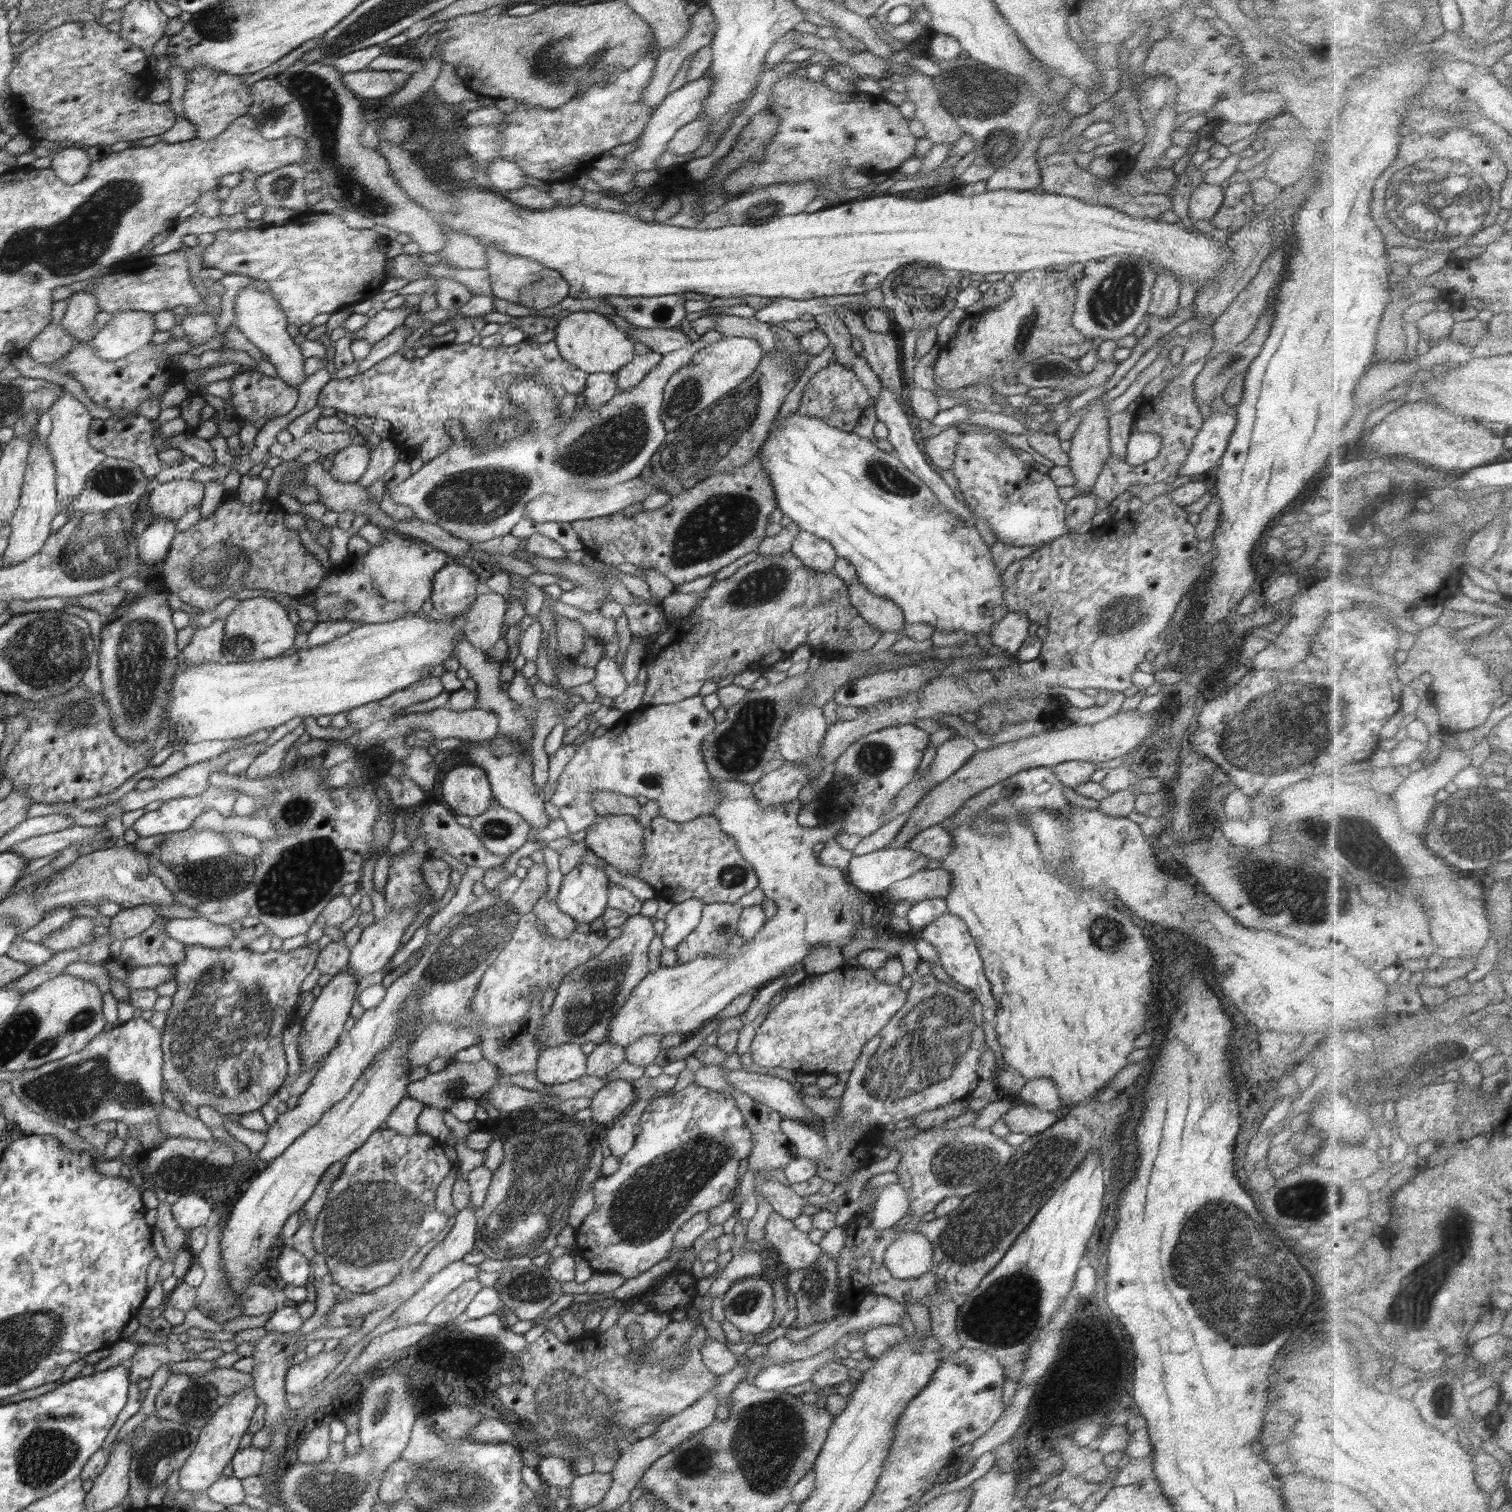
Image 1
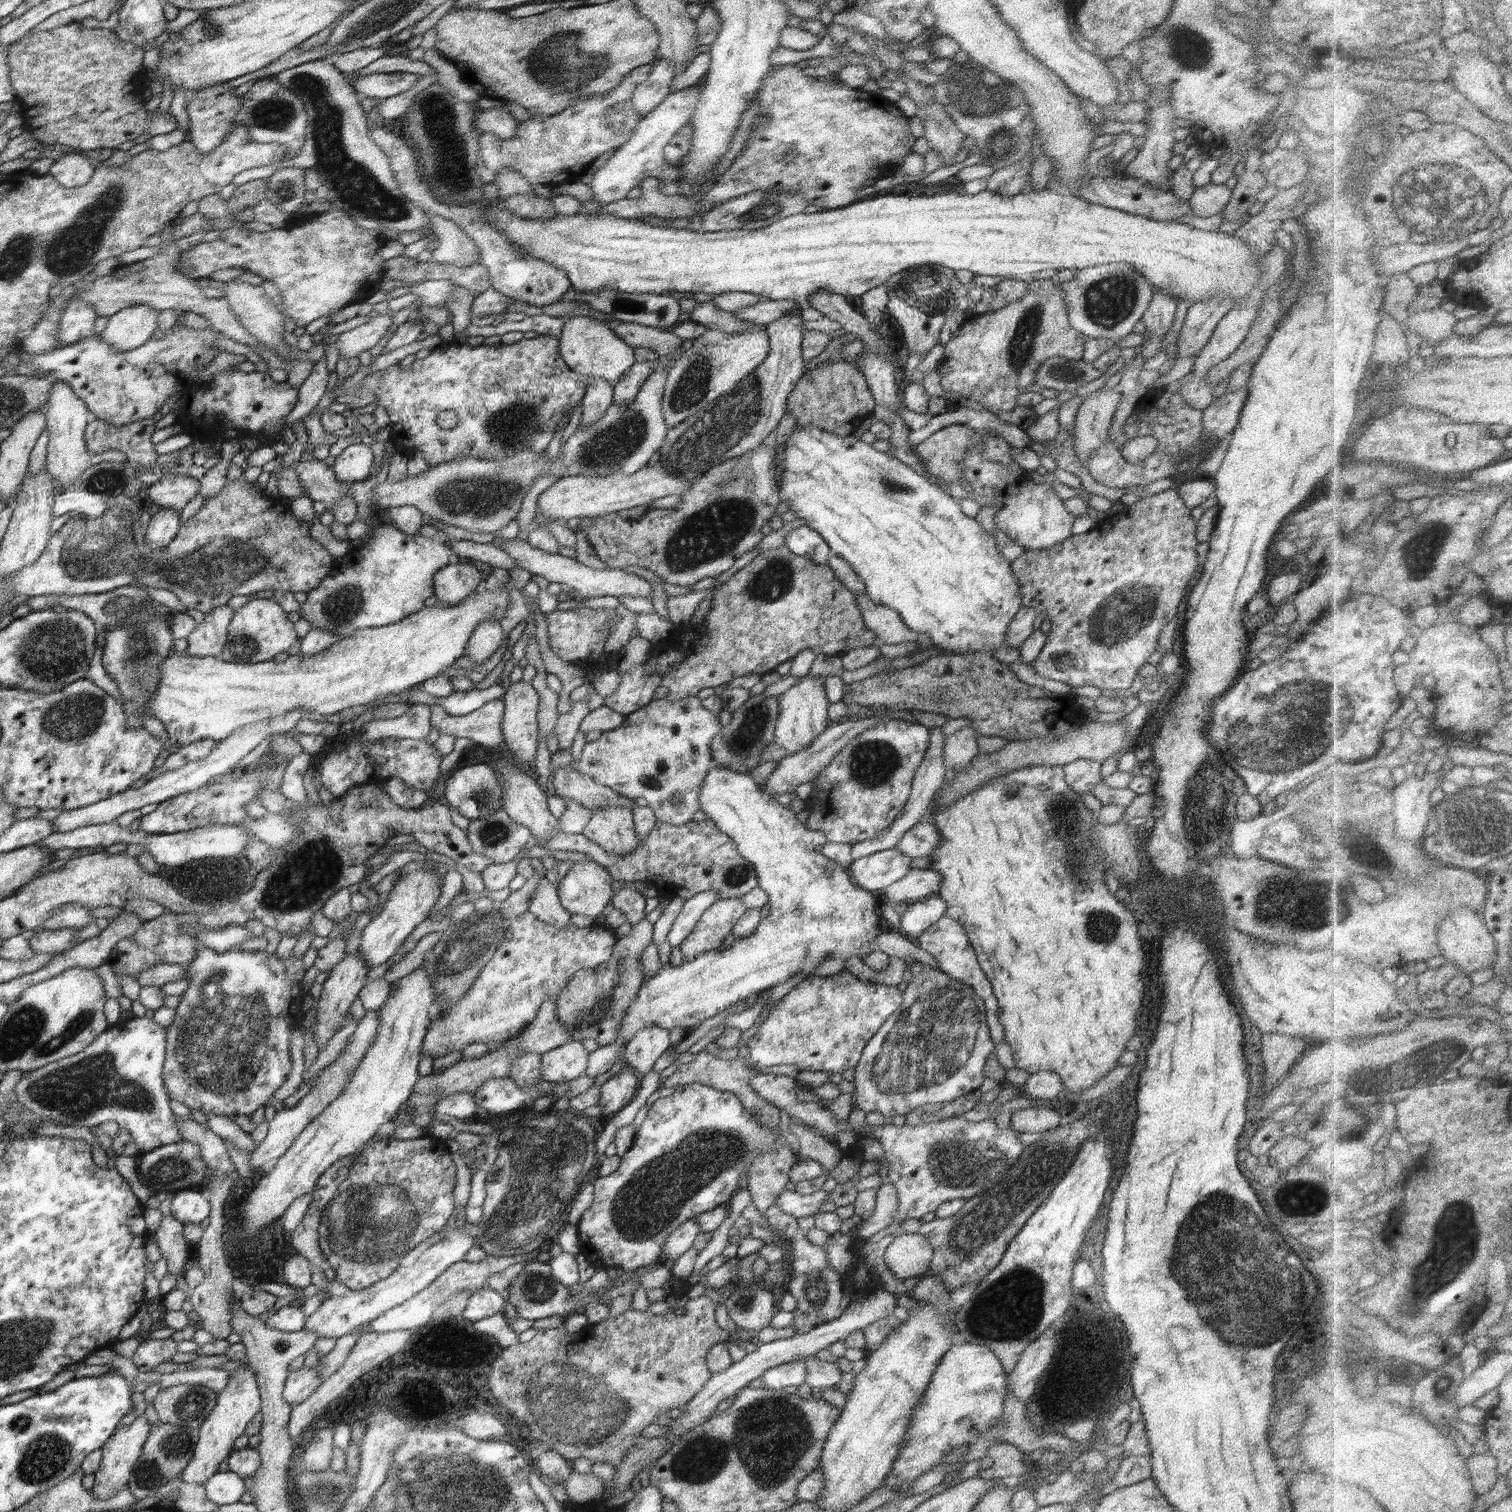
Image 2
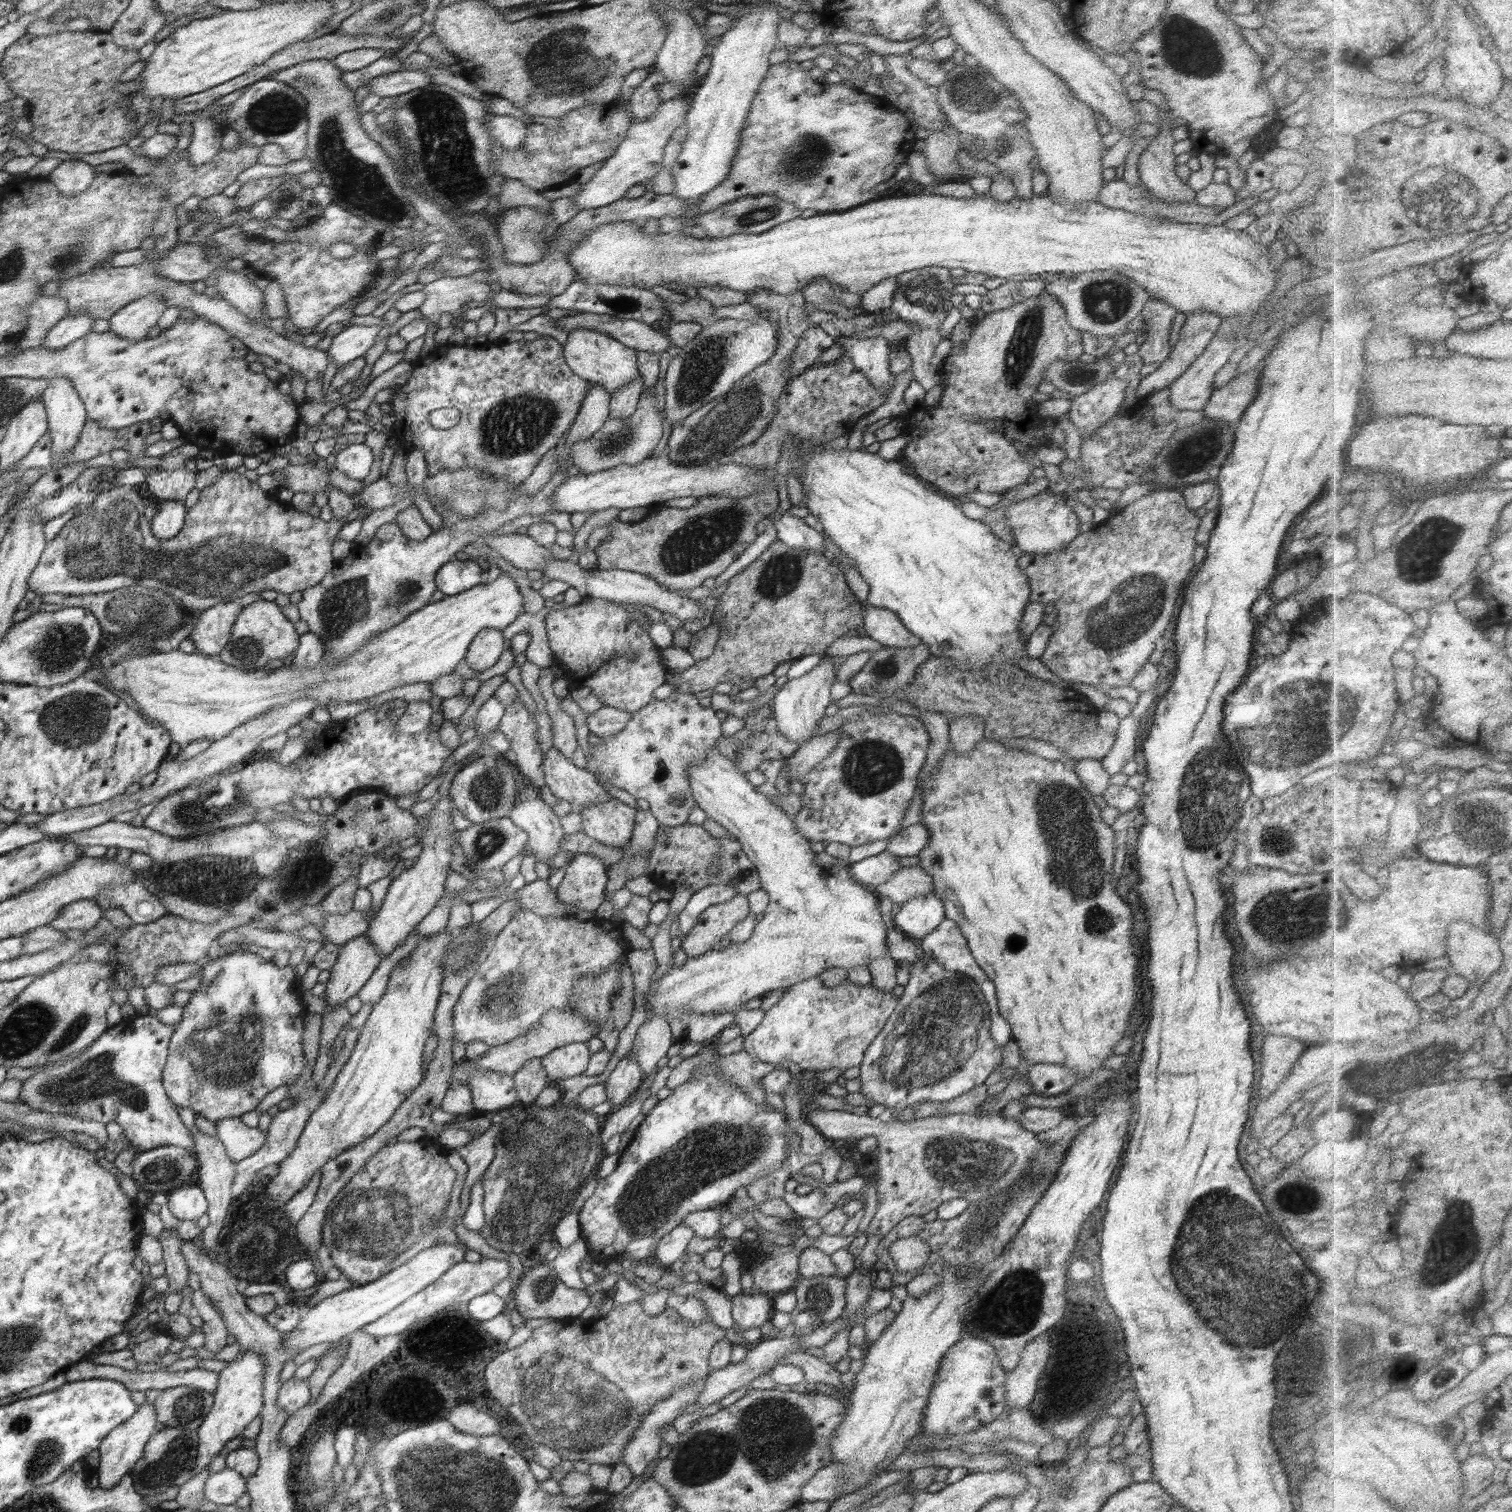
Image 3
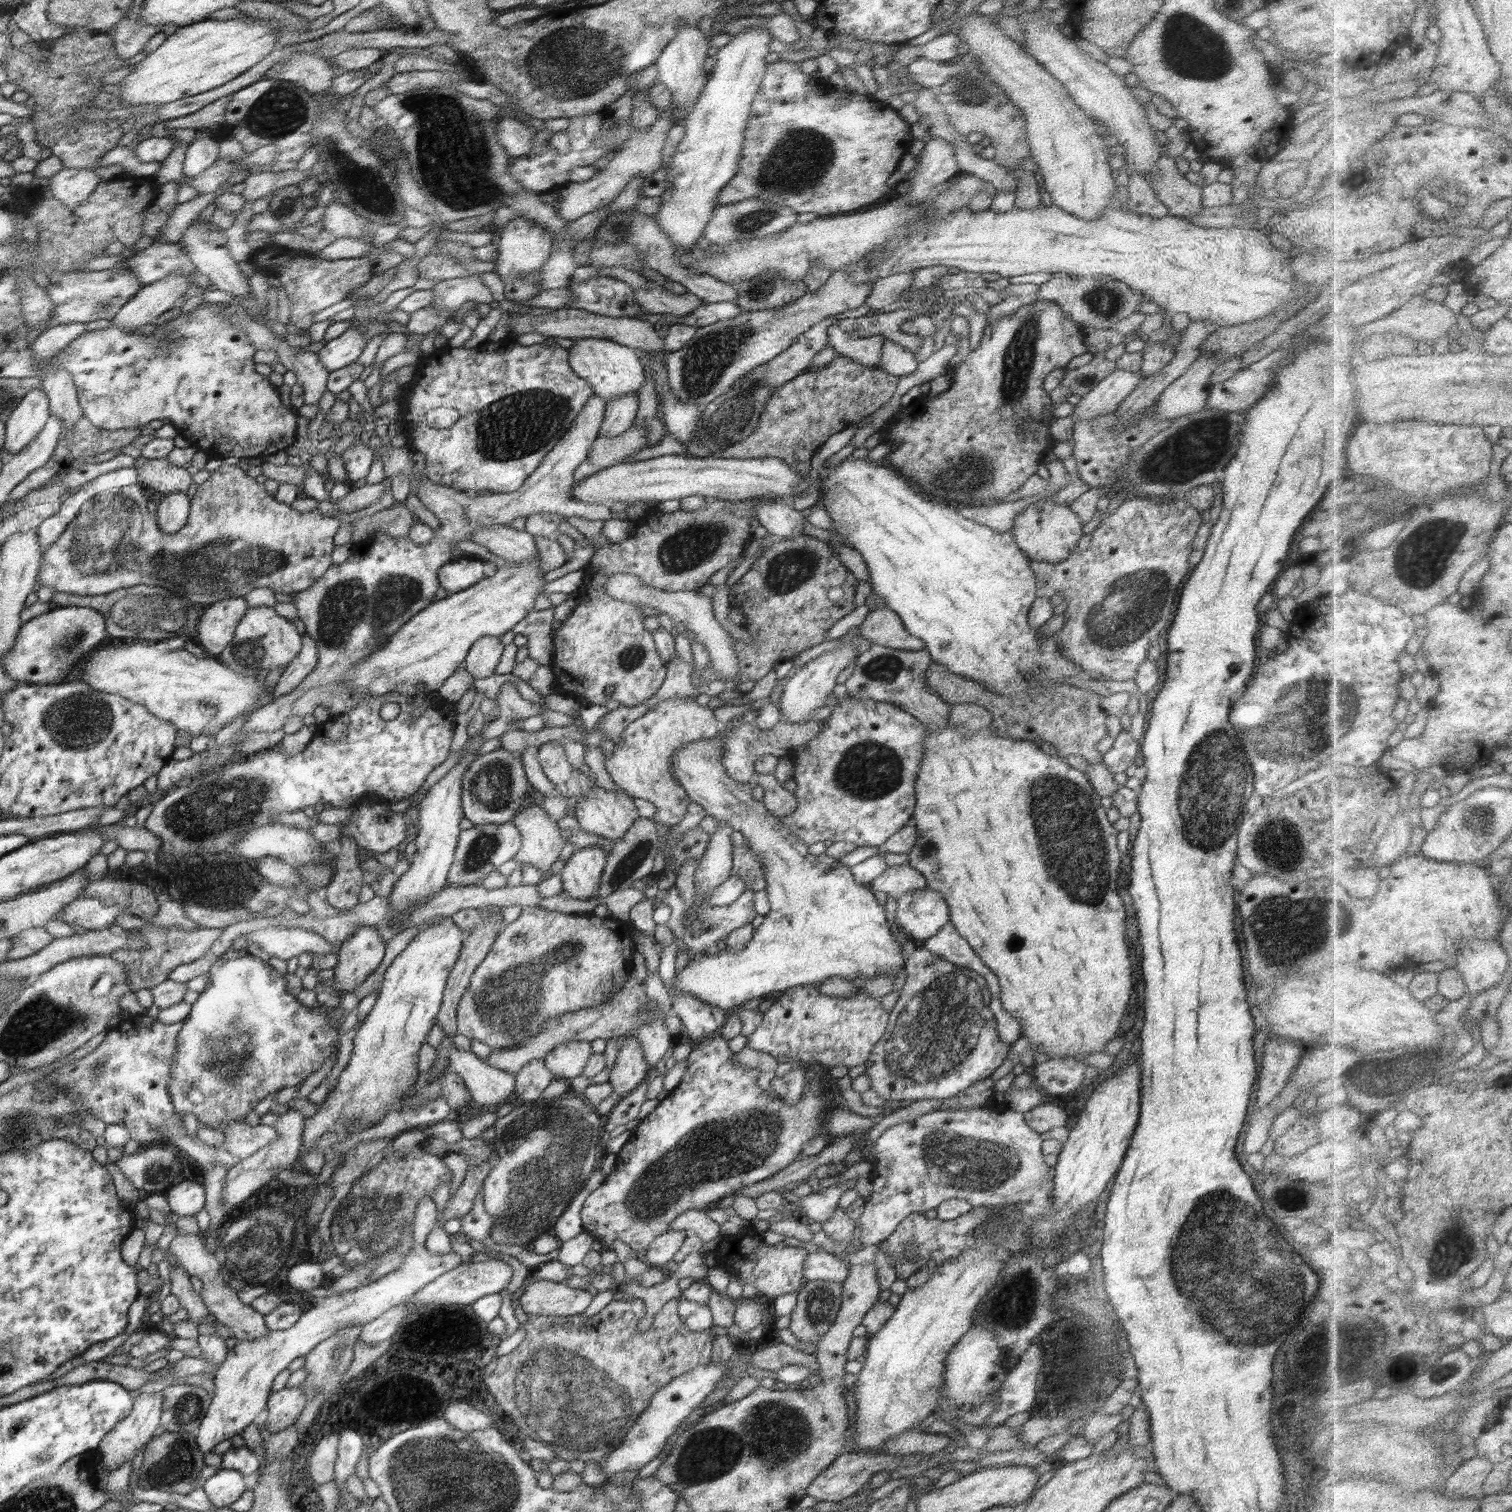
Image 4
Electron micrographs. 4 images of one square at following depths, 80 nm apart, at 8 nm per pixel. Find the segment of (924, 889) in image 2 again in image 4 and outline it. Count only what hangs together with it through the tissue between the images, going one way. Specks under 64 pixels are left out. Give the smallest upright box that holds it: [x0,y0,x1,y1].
[869,864,927,900]

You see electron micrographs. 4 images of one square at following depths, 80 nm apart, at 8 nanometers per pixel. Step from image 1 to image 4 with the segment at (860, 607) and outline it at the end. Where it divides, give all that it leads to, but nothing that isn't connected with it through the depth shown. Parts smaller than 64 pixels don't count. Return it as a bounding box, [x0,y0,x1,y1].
[860,607,925,651]

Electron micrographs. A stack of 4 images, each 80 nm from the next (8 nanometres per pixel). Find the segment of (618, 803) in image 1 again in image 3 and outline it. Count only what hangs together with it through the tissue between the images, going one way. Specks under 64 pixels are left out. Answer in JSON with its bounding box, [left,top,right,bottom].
[542,746,613,807]

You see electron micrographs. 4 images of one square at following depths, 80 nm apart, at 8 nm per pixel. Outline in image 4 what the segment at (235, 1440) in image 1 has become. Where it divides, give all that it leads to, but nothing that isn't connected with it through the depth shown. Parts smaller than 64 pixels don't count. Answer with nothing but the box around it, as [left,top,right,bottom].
[196,1196,465,1453]

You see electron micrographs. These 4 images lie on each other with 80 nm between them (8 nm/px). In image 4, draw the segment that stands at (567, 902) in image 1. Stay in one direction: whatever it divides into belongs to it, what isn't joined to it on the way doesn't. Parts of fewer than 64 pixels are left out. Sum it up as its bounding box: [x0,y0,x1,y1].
[559,846,607,900]

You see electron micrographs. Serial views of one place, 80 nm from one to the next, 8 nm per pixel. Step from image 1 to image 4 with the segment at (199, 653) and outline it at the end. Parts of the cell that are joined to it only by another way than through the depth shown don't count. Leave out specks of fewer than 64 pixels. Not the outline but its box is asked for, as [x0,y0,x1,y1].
[193,598,248,657]

